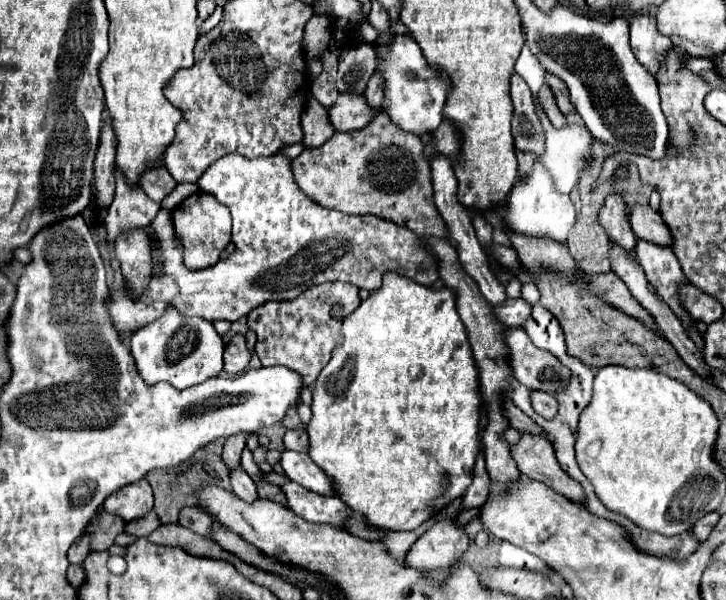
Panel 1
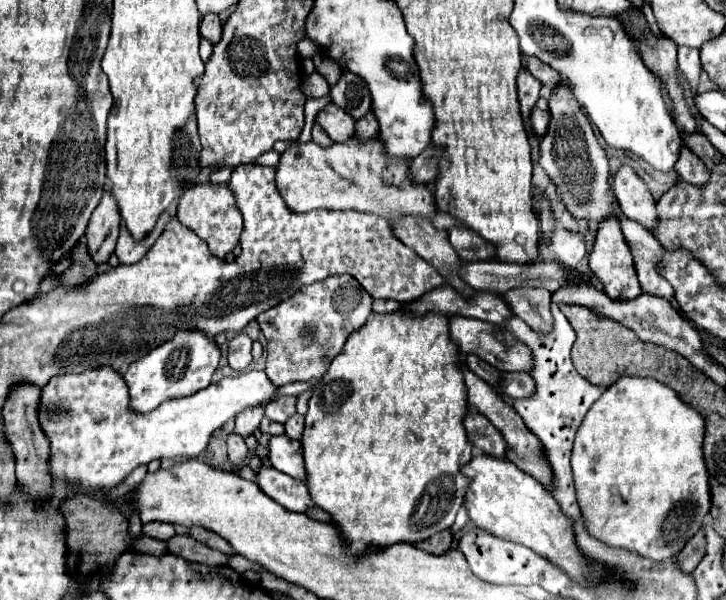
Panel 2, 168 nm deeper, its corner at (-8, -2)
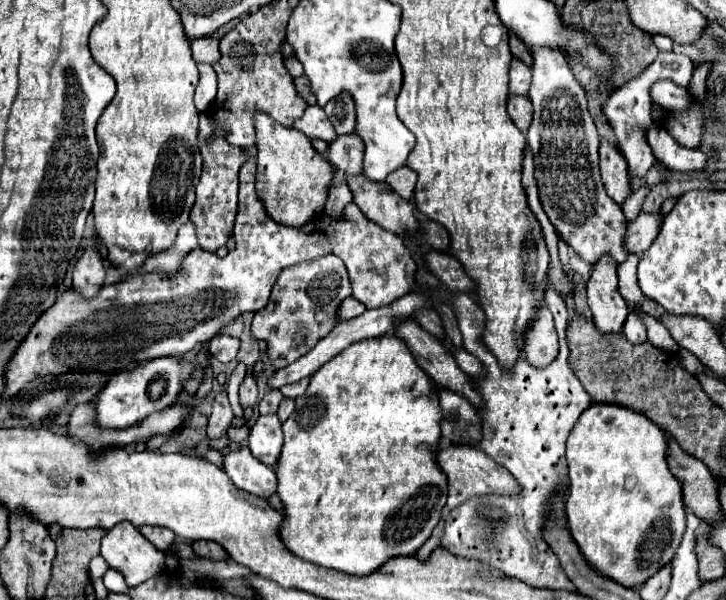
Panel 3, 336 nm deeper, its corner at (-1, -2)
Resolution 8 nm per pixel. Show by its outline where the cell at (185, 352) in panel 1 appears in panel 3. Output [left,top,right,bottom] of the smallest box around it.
[95,357,193,429]

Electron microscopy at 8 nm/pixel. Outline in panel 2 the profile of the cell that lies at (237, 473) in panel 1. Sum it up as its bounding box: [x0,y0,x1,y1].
[228,433,248,475]

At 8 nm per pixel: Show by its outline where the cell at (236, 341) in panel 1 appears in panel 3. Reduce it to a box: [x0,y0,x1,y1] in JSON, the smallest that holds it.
[209,335,239,363]

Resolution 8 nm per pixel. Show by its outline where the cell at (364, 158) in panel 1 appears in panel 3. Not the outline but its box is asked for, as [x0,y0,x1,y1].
[255,113,333,227]

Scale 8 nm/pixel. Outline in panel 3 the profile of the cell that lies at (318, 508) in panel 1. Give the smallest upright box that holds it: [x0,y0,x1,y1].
[223,445,277,499]

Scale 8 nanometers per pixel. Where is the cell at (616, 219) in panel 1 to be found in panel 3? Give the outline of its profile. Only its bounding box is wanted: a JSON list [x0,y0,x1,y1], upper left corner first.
[587,255,629,333]

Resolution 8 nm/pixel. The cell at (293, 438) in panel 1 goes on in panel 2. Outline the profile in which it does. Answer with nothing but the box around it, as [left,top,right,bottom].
[284,413,304,441]

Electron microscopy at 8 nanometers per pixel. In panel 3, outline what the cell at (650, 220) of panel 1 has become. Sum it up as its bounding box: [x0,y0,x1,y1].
[599,139,631,205]

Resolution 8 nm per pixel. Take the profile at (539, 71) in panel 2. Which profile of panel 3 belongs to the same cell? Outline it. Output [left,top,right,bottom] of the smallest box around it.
[509,35,531,63]

